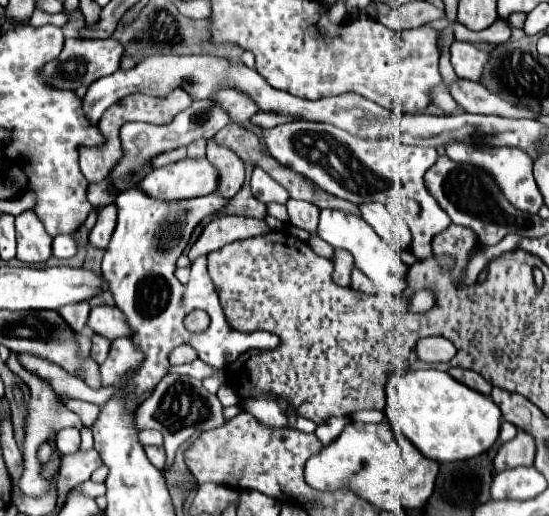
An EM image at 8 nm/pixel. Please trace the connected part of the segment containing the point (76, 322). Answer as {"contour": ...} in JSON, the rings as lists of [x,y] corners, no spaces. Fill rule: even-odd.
{"contour":[[[77,302],[77,304],[67,304],[59,310],[59,314],[67,320],[67,324],[75,330],[81,332],[87,326],[87,318],[89,318],[89,302]]]}

